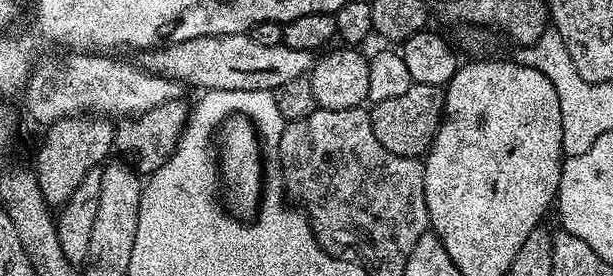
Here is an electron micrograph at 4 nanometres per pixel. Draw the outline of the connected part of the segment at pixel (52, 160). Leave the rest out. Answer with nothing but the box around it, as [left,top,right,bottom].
[33,113,116,208]

